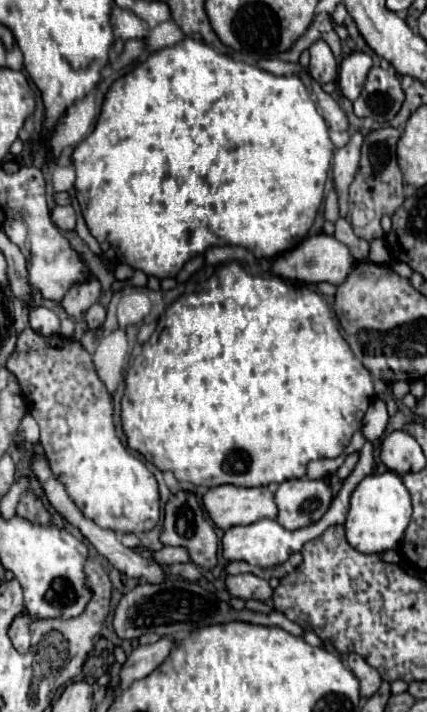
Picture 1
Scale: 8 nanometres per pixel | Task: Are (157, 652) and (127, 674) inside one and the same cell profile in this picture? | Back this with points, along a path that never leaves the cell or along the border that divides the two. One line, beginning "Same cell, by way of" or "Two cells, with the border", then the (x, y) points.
Same cell, by way of (144, 667)

